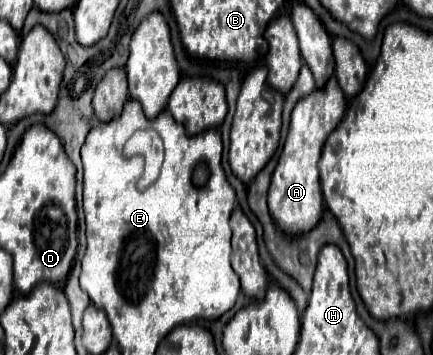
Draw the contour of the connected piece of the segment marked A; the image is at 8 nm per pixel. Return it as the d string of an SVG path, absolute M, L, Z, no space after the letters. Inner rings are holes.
M331 76L321 88L315 88L311 94L303 96L291 112L287 140L281 152L281 160L277 162L277 168L271 176L271 188L269 188L271 216L285 232L291 234L307 232L315 226L315 222L319 222L319 216L323 214L323 196L321 196L317 162L321 156L323 142L343 118L345 104L347 104L345 94L343 90L339 90L335 76Z

